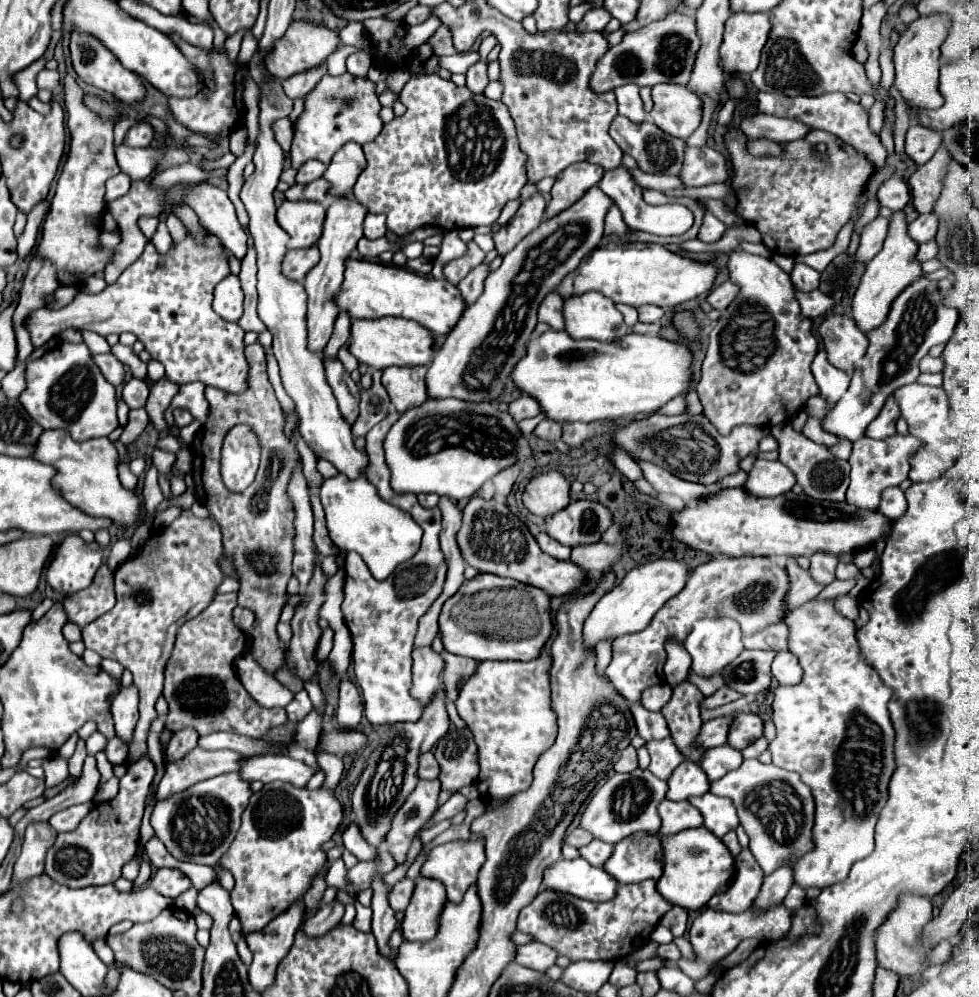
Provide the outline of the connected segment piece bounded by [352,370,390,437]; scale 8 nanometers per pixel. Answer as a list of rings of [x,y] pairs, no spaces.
[[[374,371],[370,389],[360,387],[360,415],[358,421],[352,425],[354,437],[366,435],[376,423],[380,423],[390,409],[390,399],[381,383],[382,371]]]

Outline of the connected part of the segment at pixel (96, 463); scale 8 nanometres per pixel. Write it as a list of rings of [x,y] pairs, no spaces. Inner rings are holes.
[[[60,429],[44,431],[40,443],[36,445],[34,457],[58,469],[58,475],[54,477],[54,485],[64,495],[64,499],[68,499],[74,507],[82,509],[92,517],[108,517],[120,527],[136,525],[140,521],[142,499],[140,495],[136,495],[136,491],[124,489],[122,483],[118,481],[118,471],[116,471],[118,453],[108,437],[76,443],[68,435],[68,431],[60,431]]]

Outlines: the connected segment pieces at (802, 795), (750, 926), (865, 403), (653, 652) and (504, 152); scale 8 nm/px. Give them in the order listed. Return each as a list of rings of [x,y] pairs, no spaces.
[[[744,759],[738,769],[712,781],[710,791],[734,801],[740,825],[750,837],[750,851],[766,875],[782,865],[794,865],[802,855],[814,849],[814,797],[798,773],[780,769],[772,763],[764,765],[758,759]]]
[[[784,905],[780,907],[770,907],[764,913],[754,913],[752,909],[740,913],[740,915],[732,915],[732,913],[720,913],[720,911],[712,911],[706,909],[704,913],[700,913],[692,925],[690,925],[690,943],[696,951],[696,961],[686,961],[680,959],[678,967],[694,981],[704,979],[710,973],[710,965],[718,959],[724,959],[728,953],[732,953],[736,949],[736,945],[746,939],[746,937],[756,937],[762,943],[772,943],[772,941],[780,941],[786,937],[786,933],[790,931],[792,925],[792,913],[788,913],[788,909]]]
[[[920,277],[916,283],[904,289],[892,303],[892,311],[888,313],[886,323],[868,333],[870,345],[860,367],[856,367],[852,373],[848,393],[834,405],[832,411],[826,413],[822,419],[822,429],[838,439],[848,439],[852,443],[864,437],[866,427],[878,417],[888,395],[892,395],[896,387],[918,379],[918,361],[936,343],[946,343],[952,337],[956,323],[956,309],[944,307],[942,293],[934,287],[932,281]]]
[[[716,557],[690,573],[686,587],[664,603],[644,631],[622,635],[612,643],[612,661],[606,677],[626,701],[636,703],[644,687],[664,683],[664,639],[668,635],[680,635],[680,641],[684,641],[696,619],[706,615],[728,615],[742,625],[744,635],[754,635],[766,625],[780,621],[776,615],[780,615],[784,591],[788,591],[788,573],[768,557]]]
[[[438,75],[412,77],[404,85],[400,101],[406,105],[406,113],[386,123],[382,133],[362,147],[368,167],[354,185],[354,197],[368,207],[370,213],[384,213],[388,217],[388,229],[396,235],[408,235],[420,227],[452,231],[492,225],[502,207],[516,199],[520,189],[526,185],[526,155],[518,147],[516,129],[508,109],[500,101],[474,95],[468,87],[456,87],[452,81],[440,79]]]

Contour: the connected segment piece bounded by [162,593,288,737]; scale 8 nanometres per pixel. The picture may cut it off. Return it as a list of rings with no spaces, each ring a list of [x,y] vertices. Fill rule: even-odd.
[[[236,593],[228,595],[216,595],[214,603],[200,613],[196,619],[184,623],[176,635],[176,647],[172,651],[172,657],[166,665],[166,681],[164,681],[164,697],[168,701],[168,717],[166,717],[166,729],[176,733],[180,729],[192,727],[198,731],[198,735],[208,735],[214,731],[230,731],[236,735],[264,735],[270,727],[280,727],[288,721],[284,709],[264,709],[246,693],[244,685],[240,683],[234,661],[248,649],[248,637],[244,631],[240,631],[232,621],[232,609],[236,607]]]

